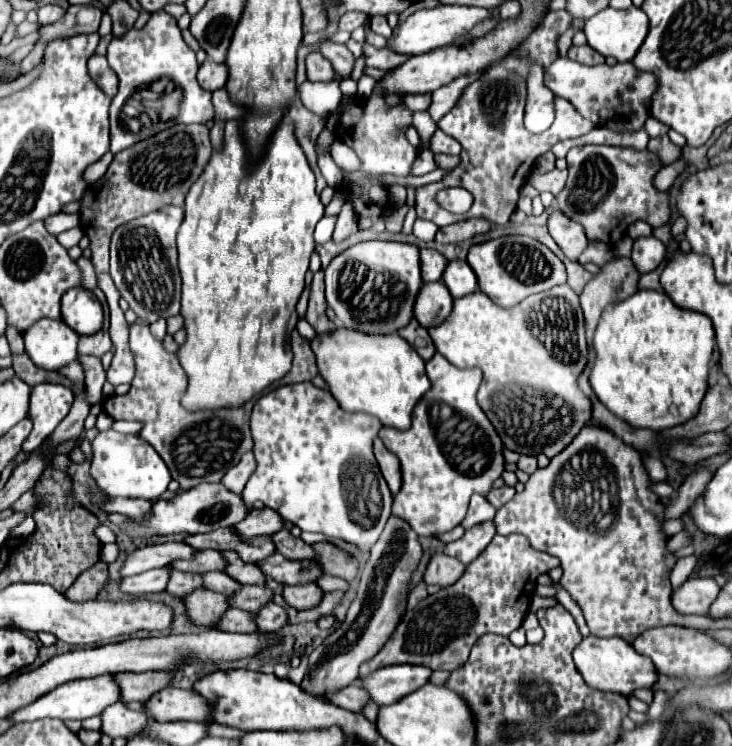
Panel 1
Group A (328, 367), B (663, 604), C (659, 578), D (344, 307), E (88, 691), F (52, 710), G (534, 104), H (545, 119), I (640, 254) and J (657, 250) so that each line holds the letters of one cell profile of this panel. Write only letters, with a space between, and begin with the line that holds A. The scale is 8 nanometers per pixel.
A
B C
D
E F
G H
I J

